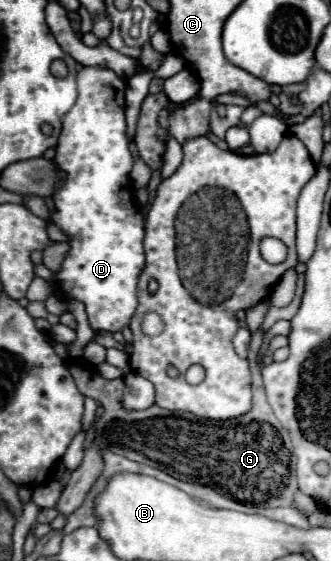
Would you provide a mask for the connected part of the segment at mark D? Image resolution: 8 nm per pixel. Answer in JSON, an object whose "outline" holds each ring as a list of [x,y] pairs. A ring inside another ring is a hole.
{"outline":[[[84,66],[78,72],[78,100],[64,118],[64,128],[60,132],[54,156],[60,170],[68,174],[68,182],[64,182],[64,186],[60,186],[60,190],[56,190],[54,194],[56,212],[52,214],[52,222],[58,224],[66,236],[72,238],[70,252],[62,264],[62,270],[58,272],[59,291],[66,300],[78,298],[86,304],[92,330],[108,332],[118,332],[124,326],[128,326],[136,310],[136,282],[140,272],[144,270],[144,216],[132,204],[132,188],[128,186],[134,162],[126,138],[124,92],[126,80],[118,76],[114,70],[104,66]]]}

